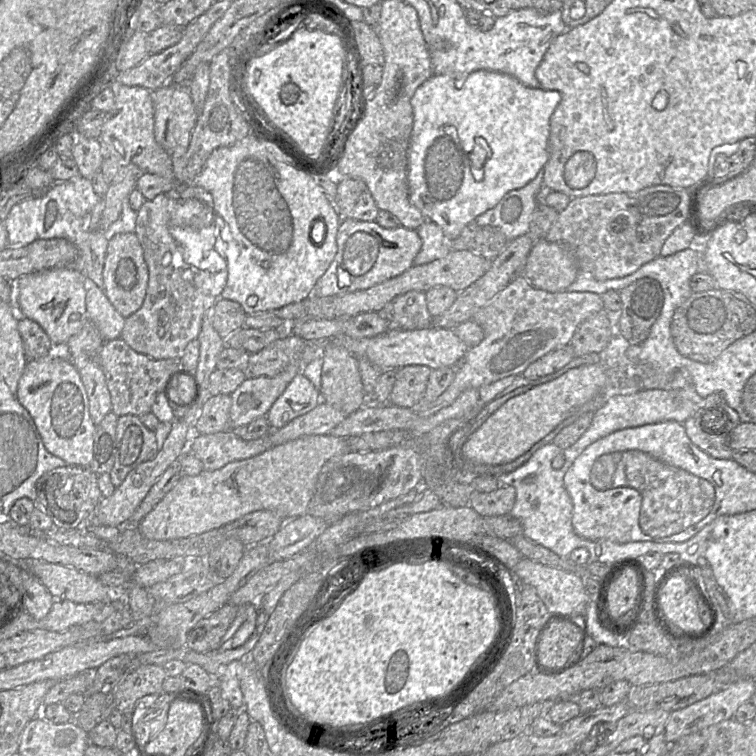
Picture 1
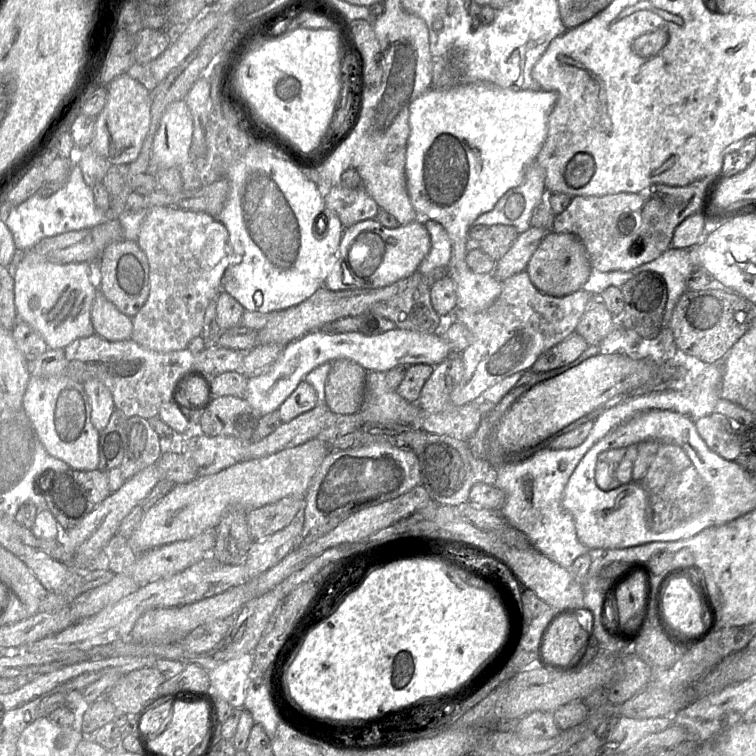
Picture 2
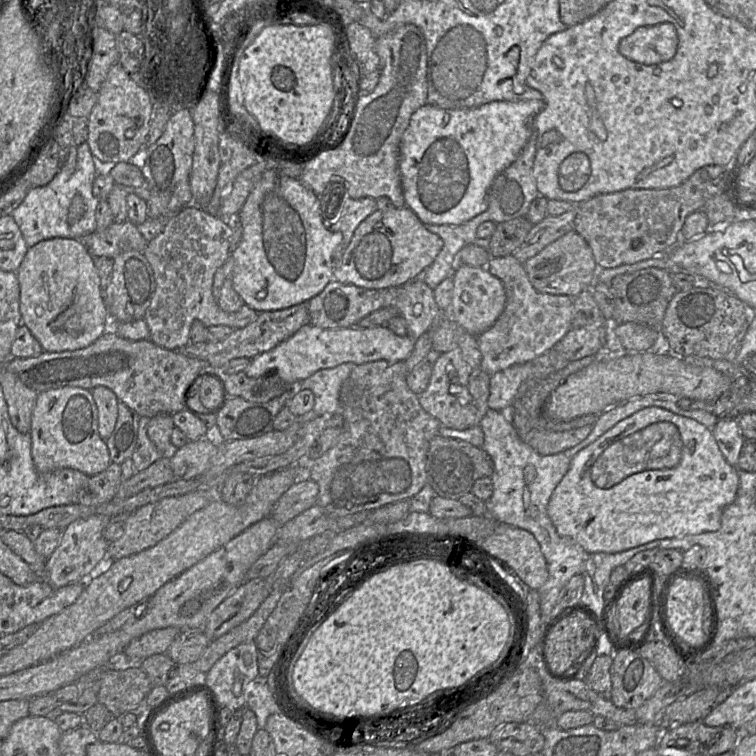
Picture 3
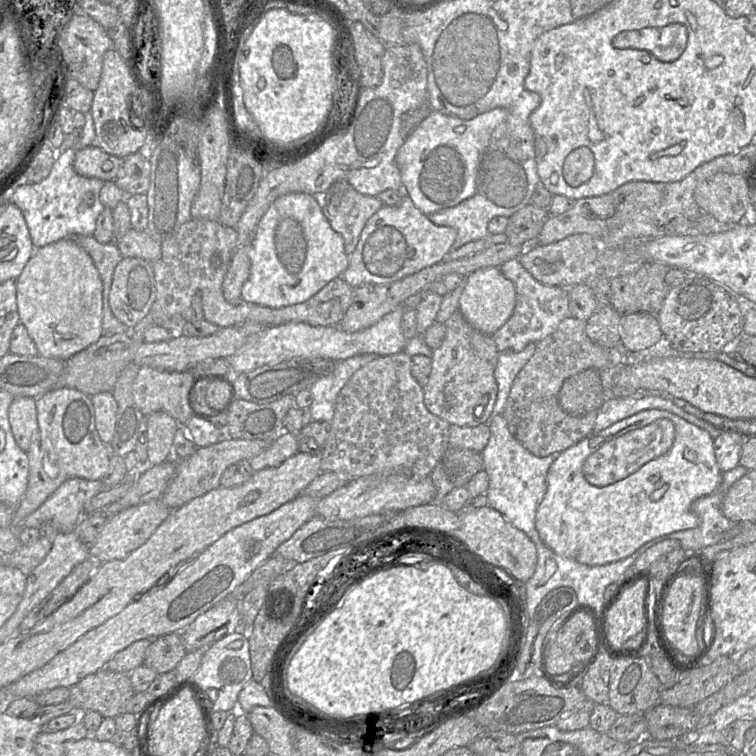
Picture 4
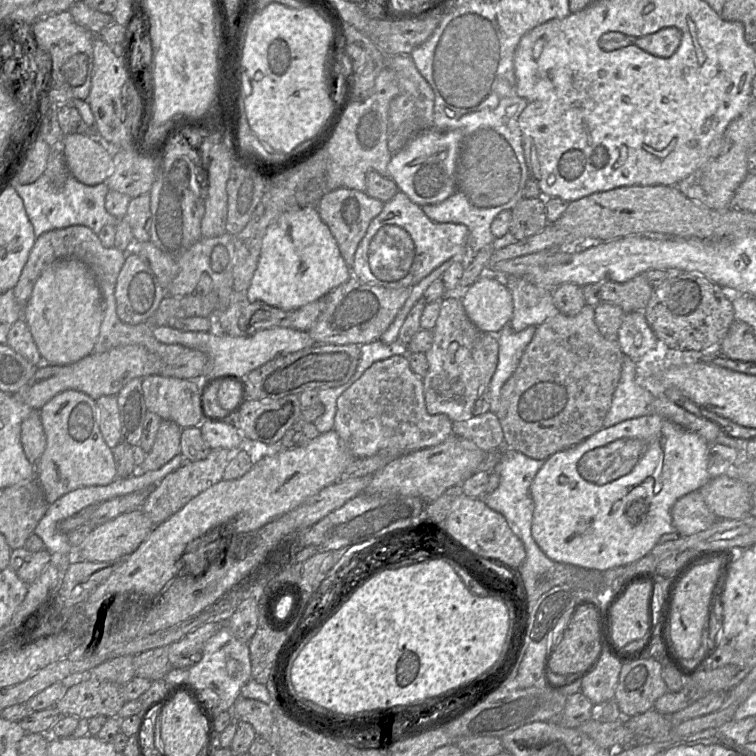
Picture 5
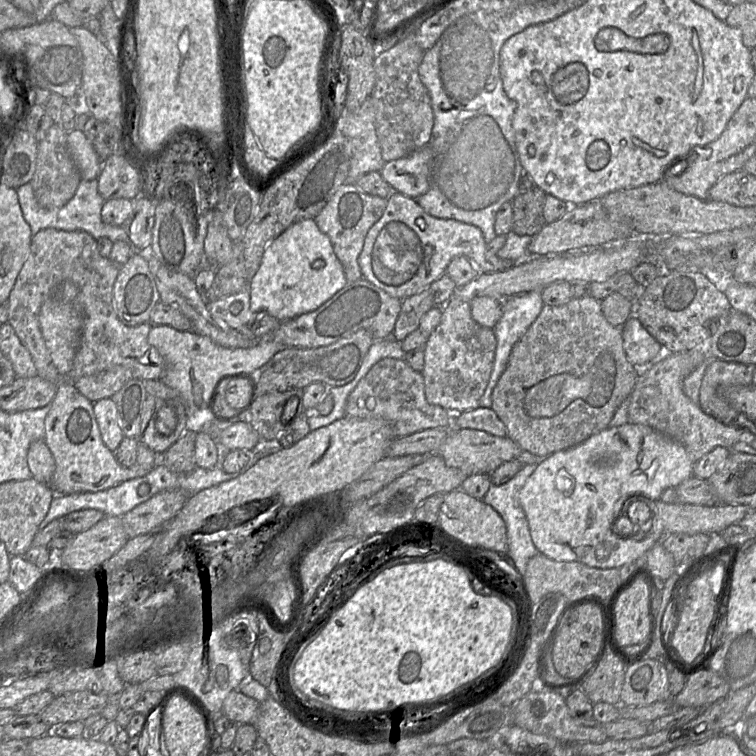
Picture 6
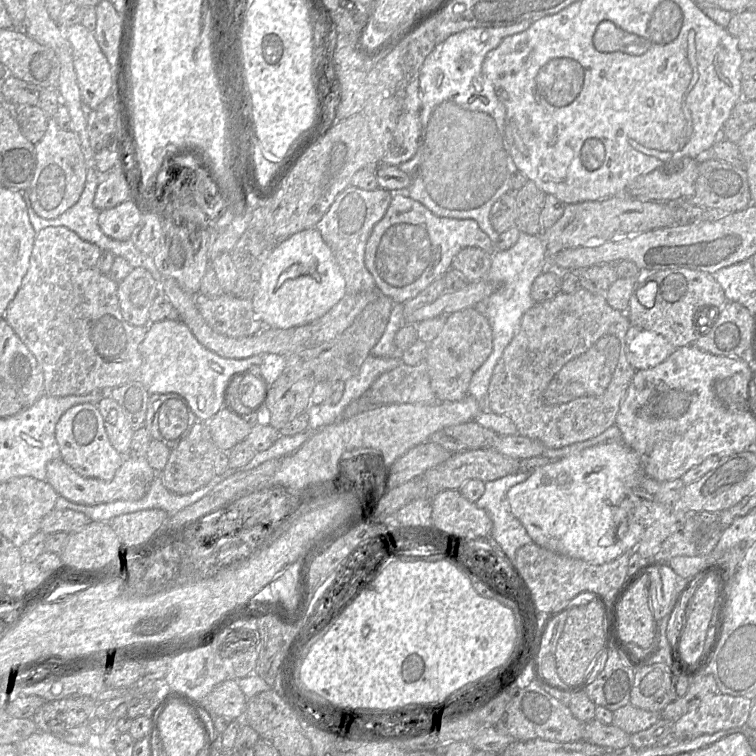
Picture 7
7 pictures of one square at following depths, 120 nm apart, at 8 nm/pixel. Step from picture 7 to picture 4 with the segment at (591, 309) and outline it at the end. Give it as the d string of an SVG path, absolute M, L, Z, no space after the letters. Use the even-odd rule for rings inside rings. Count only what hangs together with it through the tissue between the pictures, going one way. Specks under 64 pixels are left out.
M572 316L563 319L552 334L536 343L534 354L517 374L511 386L502 416L515 439L535 456L559 454L593 433L598 410L573 415L562 404L562 387L567 378L589 368L602 370L610 365L610 350L594 343L585 329L586 321Z

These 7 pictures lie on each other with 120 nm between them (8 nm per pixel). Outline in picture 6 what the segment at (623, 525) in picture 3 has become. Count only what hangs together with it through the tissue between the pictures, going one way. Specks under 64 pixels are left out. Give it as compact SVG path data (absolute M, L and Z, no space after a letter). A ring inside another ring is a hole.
M626 423L601 430L583 442L541 460L520 489L518 501L528 520L532 541L540 553L555 561L579 562L600 569L620 568L635 562L656 543L662 543L664 536L663 520L657 509L652 516L653 528L646 538L638 541L633 536L615 533L614 521L619 517L624 502L639 495L652 501L659 500L665 489L676 488L693 476L694 463L681 443L649 426Z

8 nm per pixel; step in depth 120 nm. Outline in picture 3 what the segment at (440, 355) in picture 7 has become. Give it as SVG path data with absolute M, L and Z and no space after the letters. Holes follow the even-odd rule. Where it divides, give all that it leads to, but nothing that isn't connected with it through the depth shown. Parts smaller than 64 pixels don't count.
M460 329L460 340L455 349L442 353L434 363L426 390L419 395L419 403L442 426L464 430L479 425L489 410L491 376L481 367L482 354L477 336Z

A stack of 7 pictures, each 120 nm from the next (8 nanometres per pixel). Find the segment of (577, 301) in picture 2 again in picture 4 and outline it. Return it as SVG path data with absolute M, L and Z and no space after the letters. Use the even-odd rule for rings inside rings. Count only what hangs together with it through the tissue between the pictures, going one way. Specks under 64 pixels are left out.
M518 258L507 261L497 269L514 288L513 309L506 323L491 335L500 353L520 352L529 343L543 340L557 329L563 319L570 316L567 290L539 283L521 265Z

